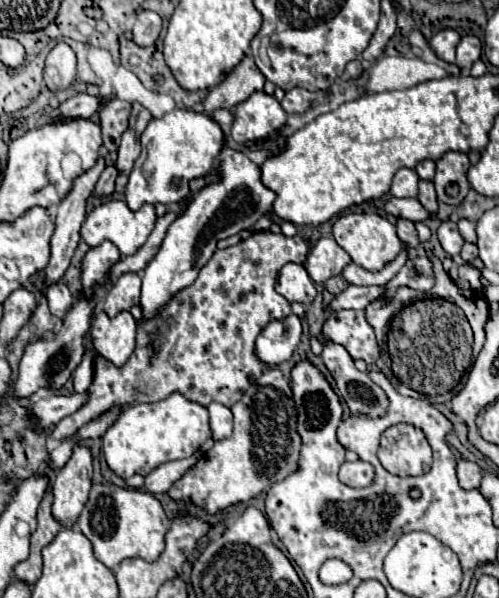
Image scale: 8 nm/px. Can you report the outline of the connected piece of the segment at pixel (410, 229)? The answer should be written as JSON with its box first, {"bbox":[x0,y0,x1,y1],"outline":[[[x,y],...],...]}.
{"bbox":[396,219,420,249],"outline":[[[398,219],[396,221],[396,227],[398,227],[398,237],[402,243],[406,243],[408,249],[416,247],[420,241],[418,241],[418,233],[416,233],[416,227],[412,221],[406,221],[406,219]]]}

